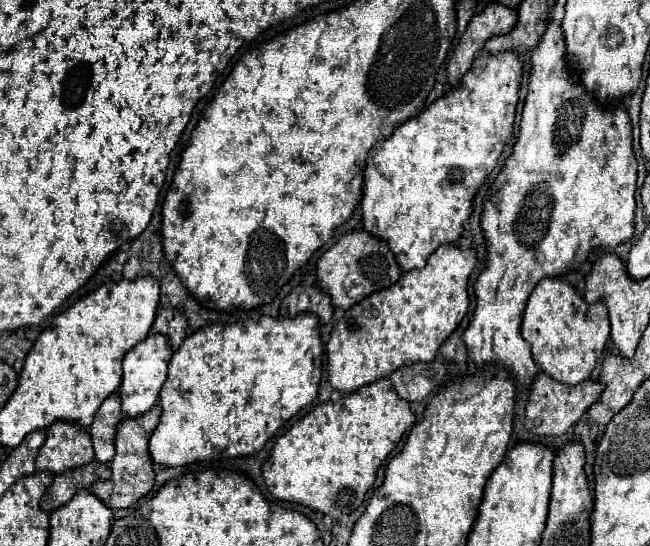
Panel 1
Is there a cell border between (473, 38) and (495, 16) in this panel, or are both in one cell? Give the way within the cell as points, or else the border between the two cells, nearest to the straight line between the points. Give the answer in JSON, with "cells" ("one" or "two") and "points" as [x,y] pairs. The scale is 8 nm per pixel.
{"cells":"one","points":[[487,29]]}

